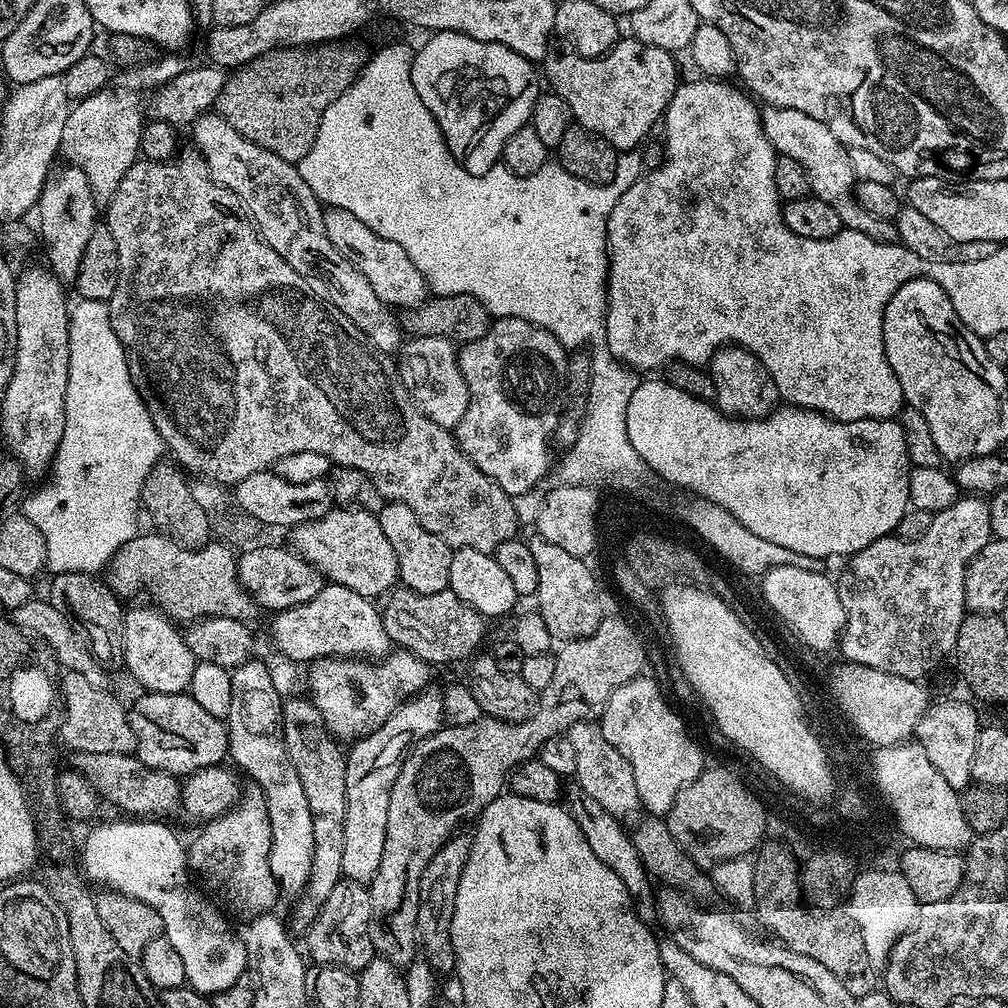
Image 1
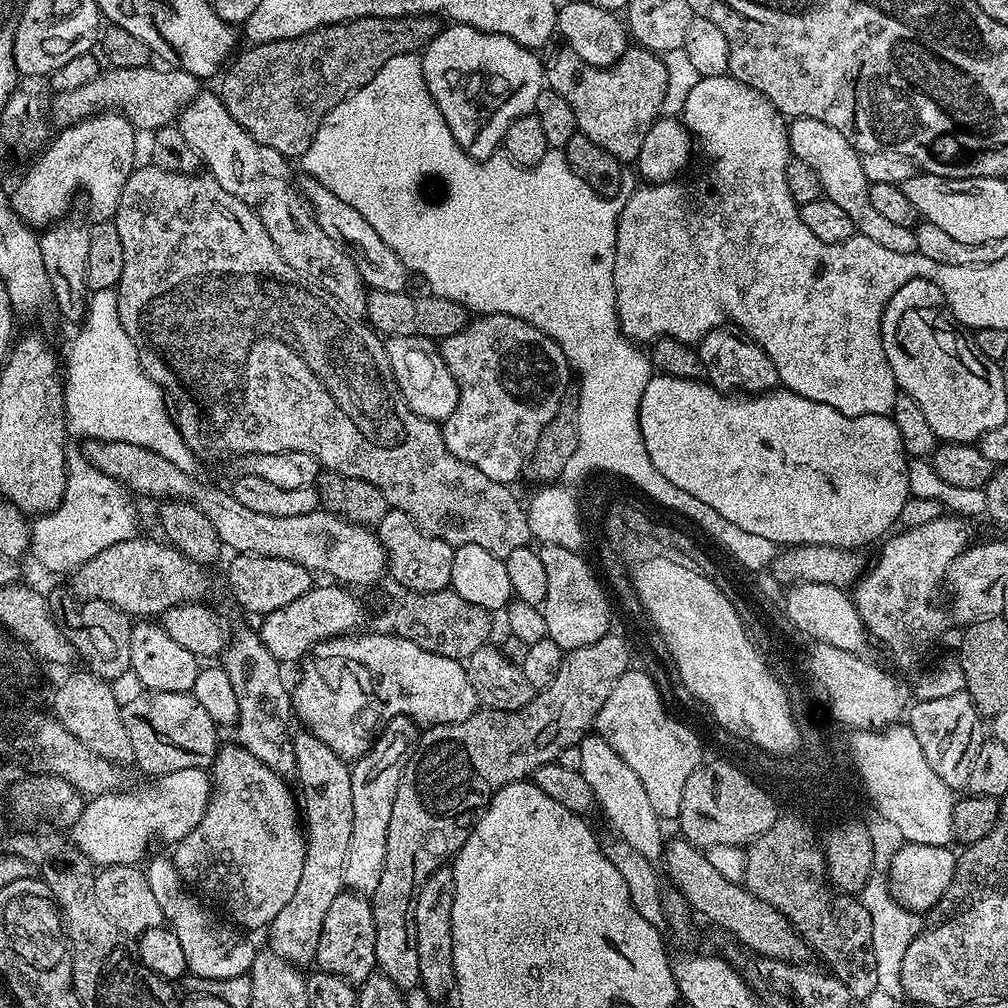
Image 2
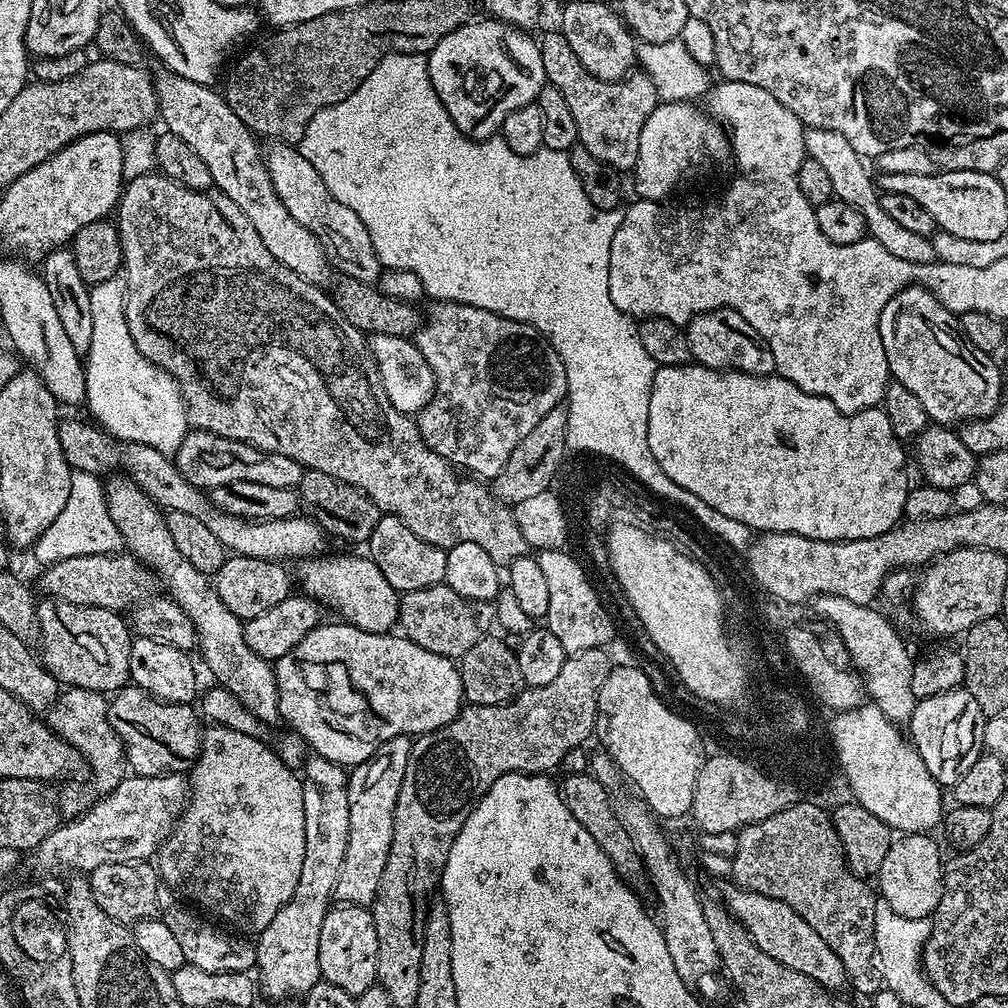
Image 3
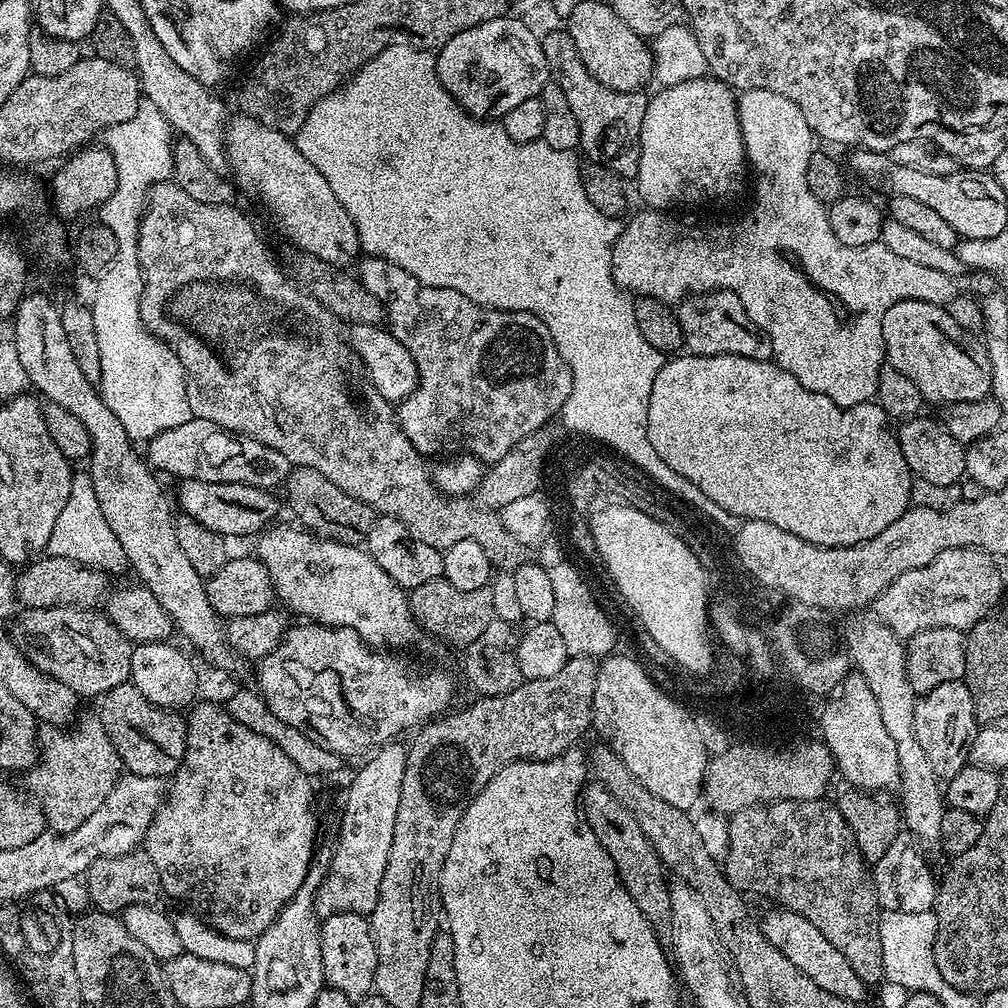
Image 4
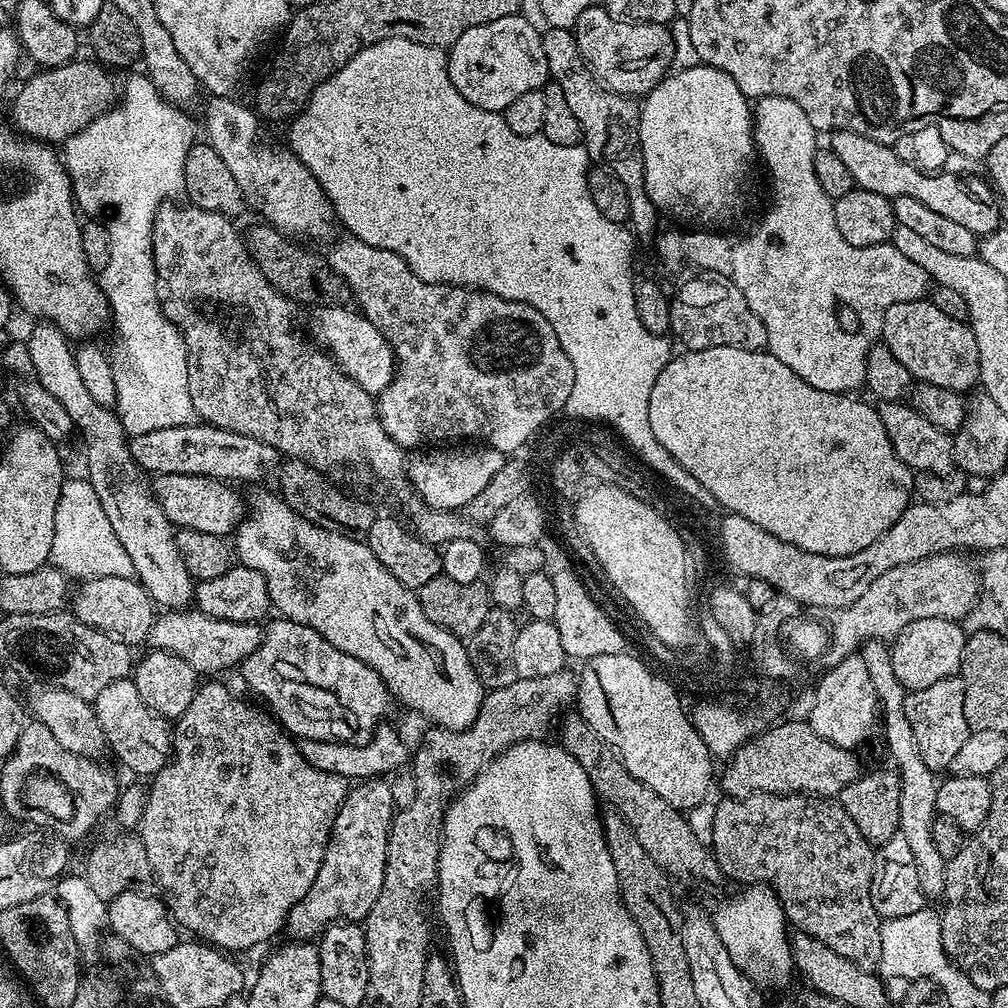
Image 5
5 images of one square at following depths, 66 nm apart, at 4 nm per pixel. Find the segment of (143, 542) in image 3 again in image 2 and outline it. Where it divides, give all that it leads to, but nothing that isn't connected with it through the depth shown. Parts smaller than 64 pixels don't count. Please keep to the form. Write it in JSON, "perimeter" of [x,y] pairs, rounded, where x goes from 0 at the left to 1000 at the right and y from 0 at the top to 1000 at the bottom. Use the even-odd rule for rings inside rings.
{"perimeter":[[[238,619],[234,623],[234,627],[232,623],[228,631],[228,638],[220,648],[220,662],[224,665],[224,673],[228,673],[232,692],[236,692],[236,712],[232,719],[233,737],[248,748],[252,748],[252,752],[256,752],[256,756],[268,760],[268,764],[272,764],[277,770],[289,771],[294,765],[294,753],[292,752],[292,740],[287,736],[286,717],[292,714],[292,703],[288,683],[278,676],[279,656],[272,654],[268,645],[264,645],[264,641],[258,636],[257,626],[250,624],[249,627],[244,620]]]}

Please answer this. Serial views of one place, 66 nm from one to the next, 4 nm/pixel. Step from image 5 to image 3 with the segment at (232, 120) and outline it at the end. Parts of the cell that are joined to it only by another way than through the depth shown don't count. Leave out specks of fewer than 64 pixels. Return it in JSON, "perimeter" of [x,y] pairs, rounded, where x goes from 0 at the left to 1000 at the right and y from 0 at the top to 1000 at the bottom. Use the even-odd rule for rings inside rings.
{"perimeter":[[[281,141],[271,142],[269,146],[270,148],[267,151],[265,148],[264,151],[266,172],[272,181],[272,188],[276,192],[276,196],[280,196],[280,202],[284,204],[284,208],[288,208],[292,218],[300,224],[304,224],[304,228],[308,228],[308,232],[312,232],[315,236],[315,240],[325,249],[326,255],[331,259],[332,265],[336,269],[338,266],[341,274],[358,278],[364,282],[373,282],[379,273],[379,263],[371,248],[371,240],[367,240],[367,232],[363,228],[363,224],[359,224],[359,216],[355,216],[355,212],[351,212],[351,208],[347,208],[347,204],[339,204],[339,200],[335,200],[335,196],[331,196],[331,192],[327,192],[327,188],[323,188],[323,181],[319,181],[319,173],[315,173],[315,169],[312,169],[312,165],[308,165],[308,161],[304,161],[297,146]]]}

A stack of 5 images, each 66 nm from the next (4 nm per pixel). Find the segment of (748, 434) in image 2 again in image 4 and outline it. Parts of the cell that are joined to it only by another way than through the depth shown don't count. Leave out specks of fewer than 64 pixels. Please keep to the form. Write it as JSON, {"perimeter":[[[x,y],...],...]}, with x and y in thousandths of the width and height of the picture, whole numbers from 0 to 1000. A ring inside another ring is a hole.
{"perimeter":[[[671,351],[660,356],[657,367],[649,375],[649,383],[643,400],[643,434],[645,442],[653,449],[653,454],[665,462],[677,474],[685,474],[700,494],[712,498],[716,506],[728,510],[738,516],[755,516],[764,518],[764,522],[772,522],[772,526],[780,526],[784,530],[792,530],[800,538],[808,538],[820,544],[842,544],[848,540],[858,540],[863,534],[875,530],[883,518],[891,518],[895,510],[905,500],[905,467],[899,462],[899,454],[895,454],[895,442],[889,438],[889,429],[883,424],[881,412],[872,400],[862,399],[846,405],[833,405],[819,391],[812,391],[808,387],[800,387],[779,365],[766,357],[749,357],[736,355],[728,351],[712,351],[711,353],[688,353]]]}

